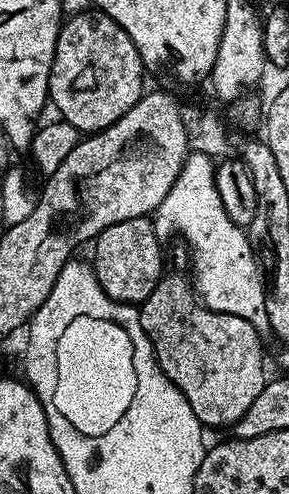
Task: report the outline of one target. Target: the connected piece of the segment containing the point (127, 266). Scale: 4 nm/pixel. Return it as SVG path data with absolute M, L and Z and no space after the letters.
M141 216L128 218L124 222L116 222L116 226L108 226L93 241L94 260L92 267L98 285L117 304L141 304L153 296L160 286L164 275L162 269L163 245L159 243L154 232L153 219Z

